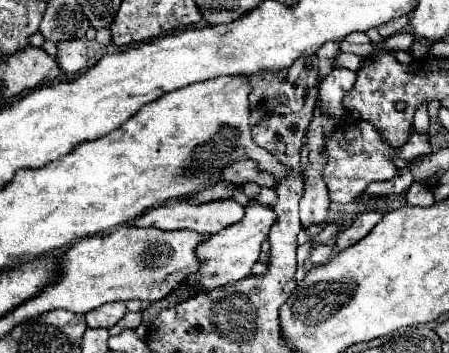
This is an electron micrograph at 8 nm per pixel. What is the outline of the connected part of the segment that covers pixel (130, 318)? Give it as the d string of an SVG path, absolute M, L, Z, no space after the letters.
M127 312L127 314L125 314L125 320L123 320L121 324L117 324L117 328L109 328L109 332L111 332L111 334L113 334L113 332L121 332L121 328L127 328L127 326L135 330L135 328L141 324L141 320L143 320L143 314L141 314L141 312Z

